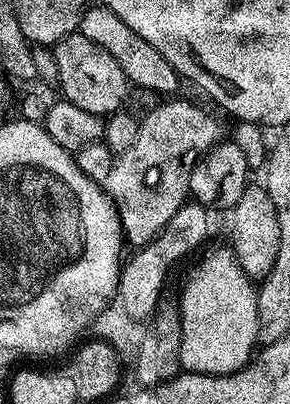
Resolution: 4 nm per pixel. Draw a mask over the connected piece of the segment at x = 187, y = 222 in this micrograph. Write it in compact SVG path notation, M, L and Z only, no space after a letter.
M190 201L173 214L172 220L154 239L150 240L131 260L123 264L119 272L118 301L121 301L125 313L133 322L147 322L154 315L155 309L162 301L164 279L170 269L180 259L196 250L208 237L210 229L209 210L198 203Z

